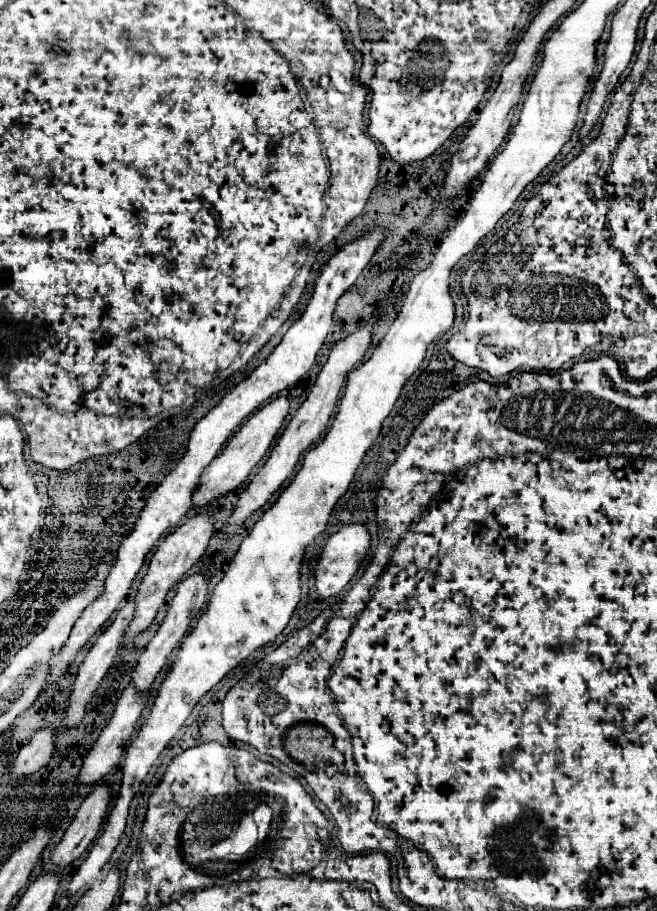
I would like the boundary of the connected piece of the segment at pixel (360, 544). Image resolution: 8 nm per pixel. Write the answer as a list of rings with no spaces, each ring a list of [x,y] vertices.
[[[348,524],[330,536],[330,540],[326,542],[322,556],[318,560],[318,566],[316,566],[316,590],[322,598],[330,598],[330,596],[342,592],[344,586],[356,576],[362,560],[366,558],[368,550],[370,550],[370,540],[372,538],[370,538],[366,524]]]

